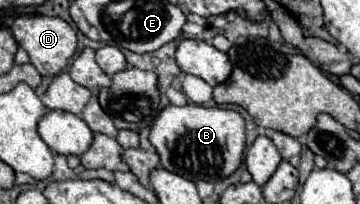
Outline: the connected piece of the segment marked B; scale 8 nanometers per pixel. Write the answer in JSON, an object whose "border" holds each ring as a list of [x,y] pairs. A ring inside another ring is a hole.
{"border":[[[198,104],[166,106],[150,130],[150,142],[156,148],[162,168],[180,174],[192,182],[216,182],[230,176],[240,164],[246,148],[244,118],[232,108],[204,108]]]}

